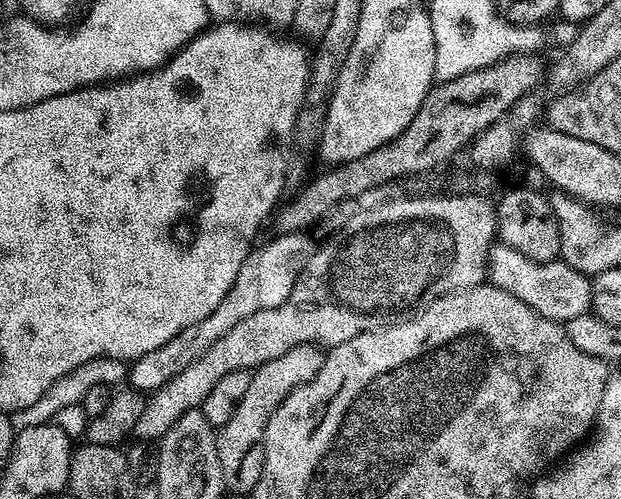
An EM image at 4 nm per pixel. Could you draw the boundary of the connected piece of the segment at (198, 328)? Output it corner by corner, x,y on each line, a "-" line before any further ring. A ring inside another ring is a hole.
305,231
277,233
274,239
266,244
261,243
252,249
238,270
234,278
234,285
226,292
224,298
213,313
208,314
200,323
188,326
186,330
179,331
174,338
156,350
144,354
131,363
128,370
129,383
131,387
139,392
153,392
160,389
170,378
200,358
214,344
226,334
231,327
242,322
251,314
261,310
270,310
280,306
290,296
294,288
294,282
300,277
305,263
314,248
309,233

